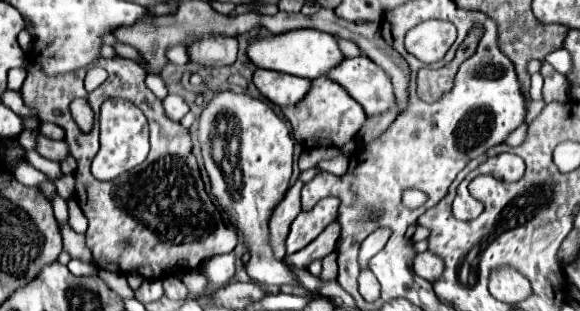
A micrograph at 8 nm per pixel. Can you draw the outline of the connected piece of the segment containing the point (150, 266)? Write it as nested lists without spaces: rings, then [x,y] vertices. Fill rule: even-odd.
[[[114,56],[112,60],[100,60],[100,64],[108,70],[108,78],[94,92],[84,90],[84,76],[88,68],[78,68],[76,72],[66,72],[60,76],[48,76],[36,64],[26,66],[28,76],[20,88],[24,104],[28,104],[28,108],[38,108],[36,112],[40,120],[48,120],[64,128],[64,142],[78,162],[74,172],[74,198],[90,222],[86,230],[86,246],[94,250],[92,258],[96,264],[110,272],[138,272],[144,278],[162,278],[166,276],[164,270],[170,266],[178,268],[180,272],[190,272],[210,256],[232,252],[238,244],[238,234],[234,228],[228,228],[222,222],[220,212],[204,190],[200,170],[192,154],[188,128],[180,126],[178,122],[170,122],[164,116],[162,100],[144,86],[146,72],[136,62]],[[74,98],[86,98],[96,116],[98,100],[124,98],[136,104],[150,124],[148,158],[112,182],[96,180],[90,172],[90,164],[100,148],[98,122],[94,122],[90,134],[84,134],[68,110]],[[54,108],[60,108],[62,116],[54,116]]]

